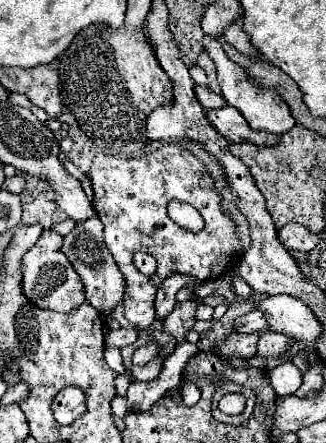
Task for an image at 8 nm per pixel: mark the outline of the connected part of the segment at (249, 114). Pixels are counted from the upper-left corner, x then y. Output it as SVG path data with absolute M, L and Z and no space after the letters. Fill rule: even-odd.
M205 34L203 36L203 48L205 52L211 56L211 60L215 62L217 66L217 82L221 86L221 96L225 98L225 102L233 108L237 108L243 118L247 120L247 124L251 126L251 130L267 130L267 132L273 132L273 134L283 134L287 130L291 130L295 126L295 118L291 116L291 110L289 106L281 100L281 96L275 92L275 90L269 90L269 88L257 88L253 86L247 78L245 78L245 72L235 64L231 62L227 56L225 56L225 50L223 50L223 44L219 42L217 36L211 36L211 34Z

